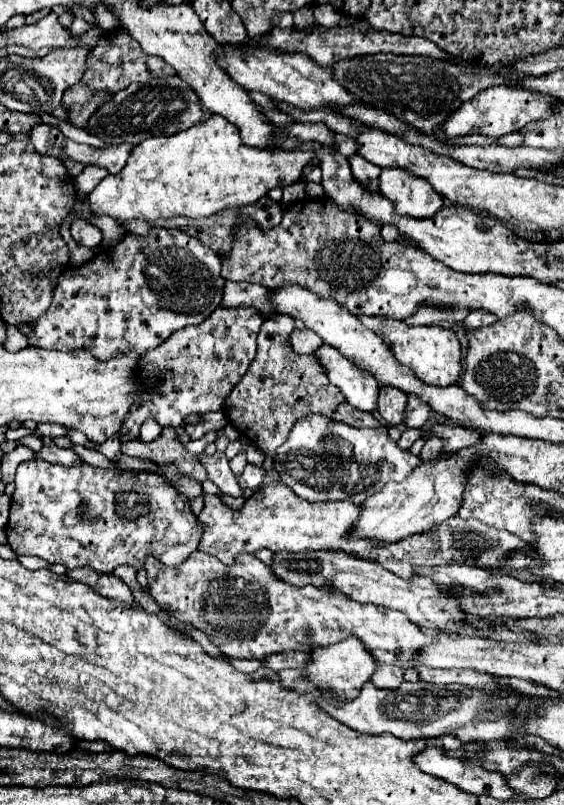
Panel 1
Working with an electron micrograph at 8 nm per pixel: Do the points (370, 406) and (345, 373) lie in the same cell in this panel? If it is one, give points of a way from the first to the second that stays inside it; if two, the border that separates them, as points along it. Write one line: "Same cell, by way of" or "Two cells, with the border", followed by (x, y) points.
Same cell, by way of (347, 384)

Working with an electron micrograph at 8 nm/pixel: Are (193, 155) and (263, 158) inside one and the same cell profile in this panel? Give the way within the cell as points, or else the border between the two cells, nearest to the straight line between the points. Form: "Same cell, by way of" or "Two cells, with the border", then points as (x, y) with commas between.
Same cell, by way of (230, 169)

